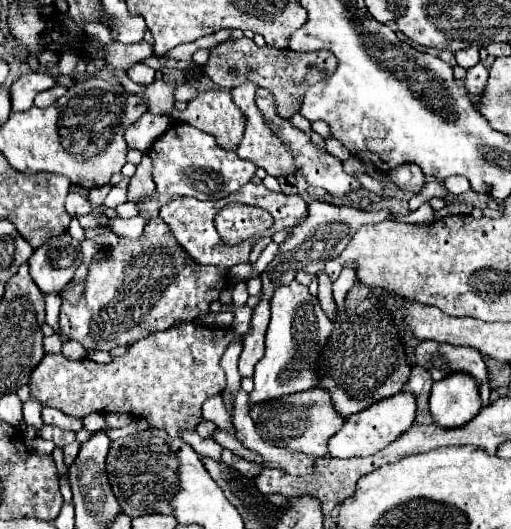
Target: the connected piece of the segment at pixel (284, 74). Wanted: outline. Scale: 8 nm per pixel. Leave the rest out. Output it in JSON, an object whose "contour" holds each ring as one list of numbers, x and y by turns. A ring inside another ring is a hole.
{"contour":[[240,38,240,40,226,40,218,46,210,48,210,58,202,66,204,74,214,80,222,88,236,88,244,84,246,80,256,82,258,86,266,88,274,94,276,100,276,112,282,118,290,118,298,112,298,106,302,102,302,94,306,86,328,78,336,70,336,58,334,54,326,50,318,52,292,52,292,50,278,50,272,46,258,48,252,38]]}

